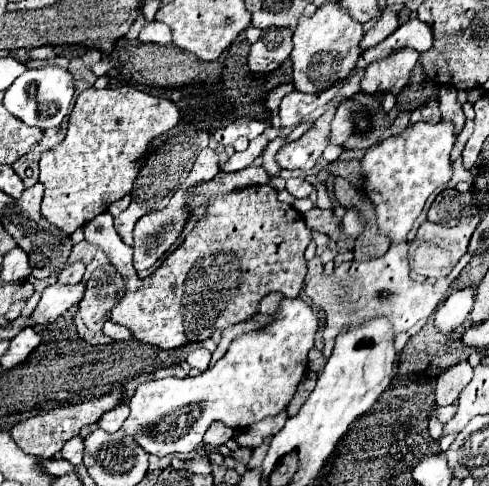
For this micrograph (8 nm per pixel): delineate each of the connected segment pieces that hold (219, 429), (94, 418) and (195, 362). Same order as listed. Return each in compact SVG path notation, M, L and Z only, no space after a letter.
M211 424L209 430L203 436L203 444L217 448L217 446L225 444L229 438L233 438L233 434L235 432L229 426L225 426L225 424Z
M113 388L111 392L99 396L99 398L87 398L83 402L77 402L77 404L71 404L71 406L57 406L45 414L39 414L39 416L33 416L33 418L27 418L19 424L15 424L11 428L11 436L13 440L17 442L17 446L27 452L27 454L33 454L33 456L39 456L39 458L53 458L55 452L59 452L63 448L63 444L67 440L71 440L73 436L79 434L79 430L85 426L85 424L93 424L93 422L99 422L99 418L113 410L115 406L119 406L123 402L123 388Z
M195 348L195 350L189 352L189 356L187 356L187 364L189 364L191 368L201 370L201 372L207 370L209 360L211 360L211 352L205 350L205 348Z

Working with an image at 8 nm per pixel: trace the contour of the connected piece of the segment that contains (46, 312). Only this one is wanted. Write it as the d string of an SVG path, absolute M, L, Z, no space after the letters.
M83 282L77 284L77 286L53 284L53 286L45 288L35 312L31 314L33 326L49 326L49 324L53 324L67 308L79 304L79 300L83 298L83 292L85 292Z

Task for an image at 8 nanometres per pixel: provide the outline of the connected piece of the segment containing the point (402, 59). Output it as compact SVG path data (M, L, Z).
M399 48L399 50L391 52L391 54L387 54L385 58L379 58L379 60L375 60L375 62L371 62L371 64L367 66L365 78L363 78L363 82L361 82L361 90L363 90L365 94L375 94L377 90L399 94L401 88L407 84L409 74L411 74L411 70L413 70L417 58L419 58L419 52L417 52L417 50L413 50L413 48Z

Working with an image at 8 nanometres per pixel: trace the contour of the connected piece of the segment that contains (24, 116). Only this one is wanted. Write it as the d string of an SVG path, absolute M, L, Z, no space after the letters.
M45 66L45 68L33 68L27 70L25 74L21 74L5 92L3 104L5 108L17 116L23 124L27 126L37 126L41 130L47 128L55 128L63 122L71 98L73 98L73 76L69 70L59 68L59 66Z

